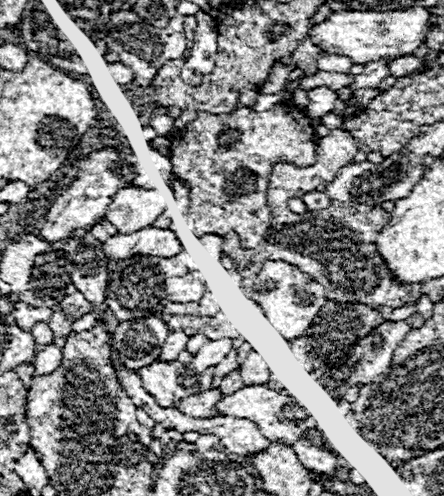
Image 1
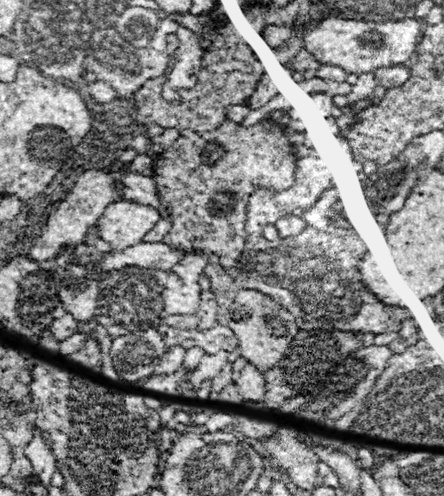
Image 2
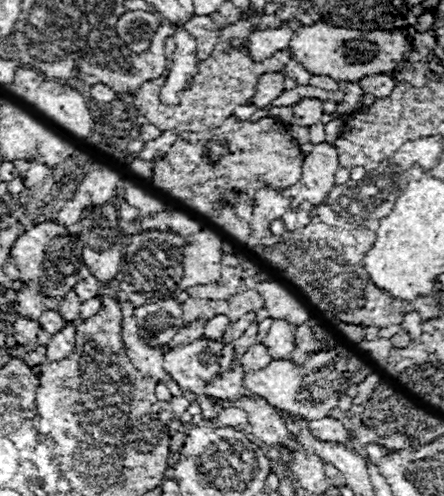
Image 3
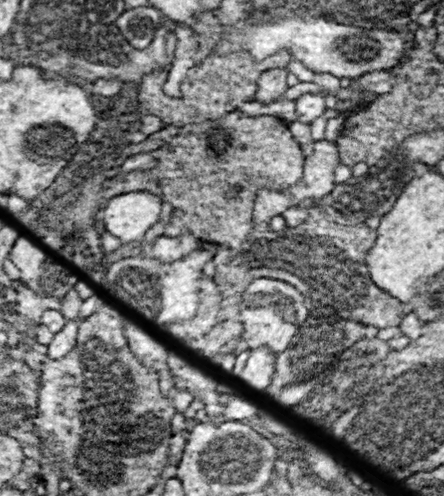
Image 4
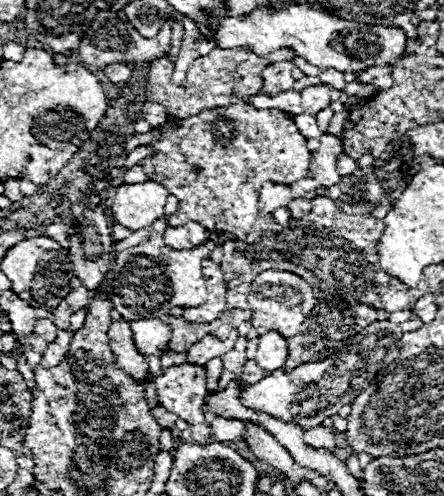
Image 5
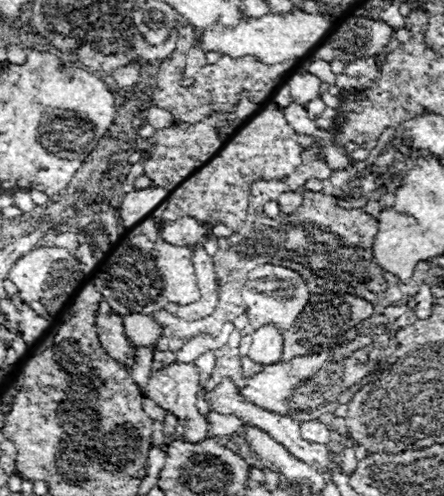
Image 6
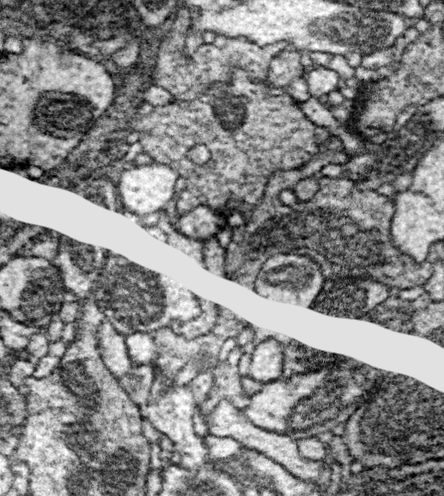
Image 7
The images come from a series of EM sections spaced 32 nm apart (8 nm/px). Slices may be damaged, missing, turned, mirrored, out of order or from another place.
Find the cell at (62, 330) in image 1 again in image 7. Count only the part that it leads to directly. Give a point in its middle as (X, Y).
(54, 331)

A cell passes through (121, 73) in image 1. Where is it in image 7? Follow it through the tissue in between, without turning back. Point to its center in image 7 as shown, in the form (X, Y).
(128, 55)

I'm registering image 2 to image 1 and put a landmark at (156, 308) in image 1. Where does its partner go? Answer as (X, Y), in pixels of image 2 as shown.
(153, 319)

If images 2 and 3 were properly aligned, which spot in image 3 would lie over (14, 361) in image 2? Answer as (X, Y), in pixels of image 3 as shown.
(21, 368)

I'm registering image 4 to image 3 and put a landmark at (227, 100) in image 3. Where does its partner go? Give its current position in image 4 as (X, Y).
(229, 95)

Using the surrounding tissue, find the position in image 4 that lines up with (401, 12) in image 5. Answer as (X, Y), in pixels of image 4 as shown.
(398, 16)

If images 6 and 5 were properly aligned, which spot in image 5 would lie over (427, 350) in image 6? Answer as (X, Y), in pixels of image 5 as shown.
(431, 353)

